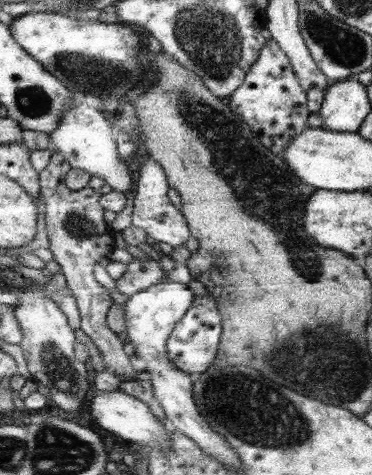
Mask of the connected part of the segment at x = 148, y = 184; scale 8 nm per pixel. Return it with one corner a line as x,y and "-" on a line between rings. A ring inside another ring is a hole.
147,155
140,158
139,180
133,198
132,225
144,230
152,245
157,242
166,242
173,249
183,246
191,234
182,212
171,204
168,198
169,184
164,168
153,158

